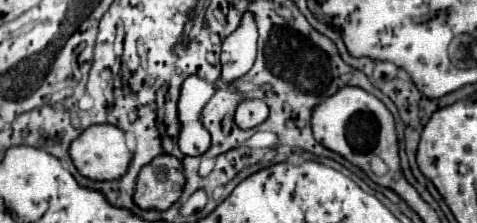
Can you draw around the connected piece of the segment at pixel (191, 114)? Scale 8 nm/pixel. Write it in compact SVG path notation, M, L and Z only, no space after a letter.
M195 75L187 77L181 85L181 95L177 103L177 115L181 123L179 131L179 149L183 155L199 157L211 145L211 135L201 123L201 111L215 93L215 87Z

